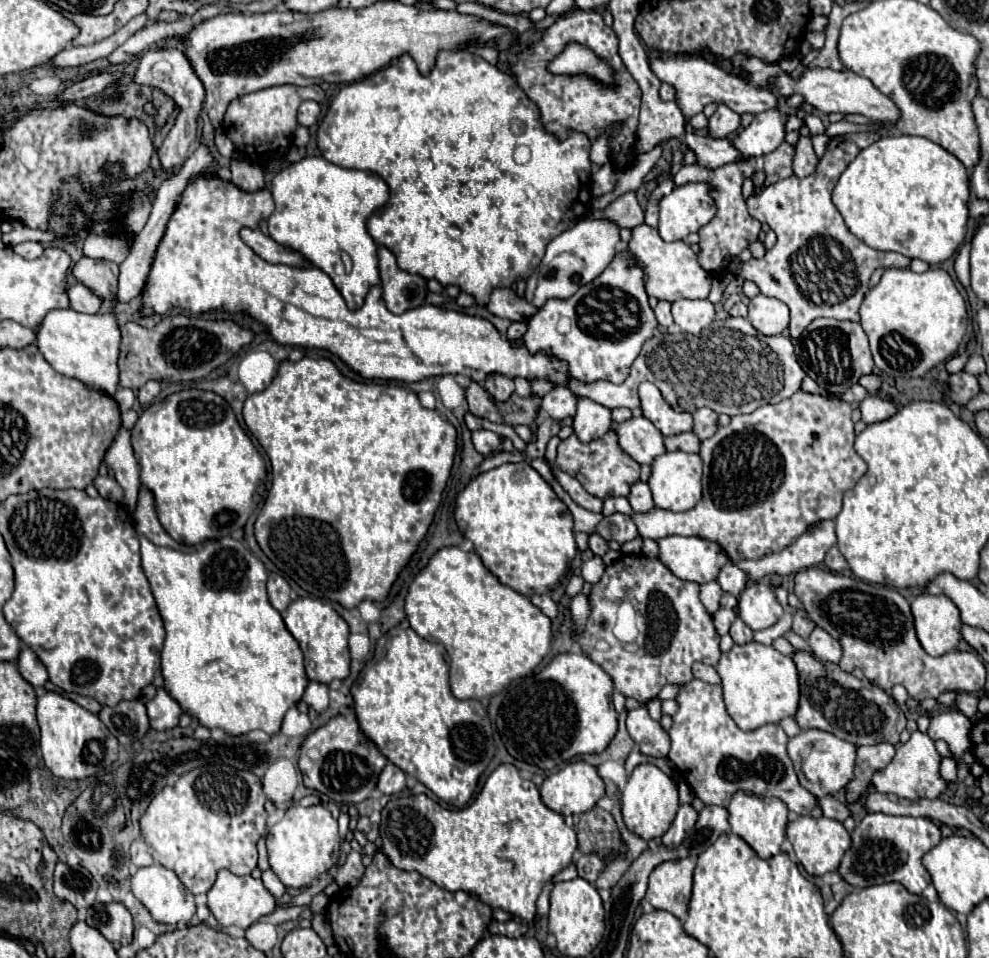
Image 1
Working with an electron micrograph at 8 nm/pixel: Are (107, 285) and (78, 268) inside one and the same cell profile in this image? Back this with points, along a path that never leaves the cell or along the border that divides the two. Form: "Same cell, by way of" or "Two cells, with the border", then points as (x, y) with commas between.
Same cell, by way of (93, 279)

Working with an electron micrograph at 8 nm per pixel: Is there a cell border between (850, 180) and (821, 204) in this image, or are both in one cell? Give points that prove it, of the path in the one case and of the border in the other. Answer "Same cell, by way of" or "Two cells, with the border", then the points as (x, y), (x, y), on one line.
Two cells, with the border (869, 146), (865, 147), (847, 165), (832, 192), (833, 203), (843, 216), (845, 225), (847, 225), (851, 232)

